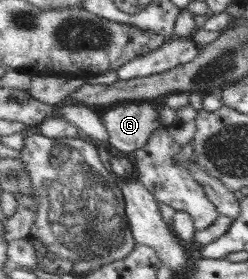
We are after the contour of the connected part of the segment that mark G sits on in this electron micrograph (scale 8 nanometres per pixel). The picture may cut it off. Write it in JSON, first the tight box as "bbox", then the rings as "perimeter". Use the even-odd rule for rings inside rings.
{"bbox":[100,101,160,156],"perimeter":[[[129,101],[113,109],[100,111],[108,132],[108,142],[118,153],[130,156],[149,140],[150,134],[160,126],[160,109],[154,103]]]}

